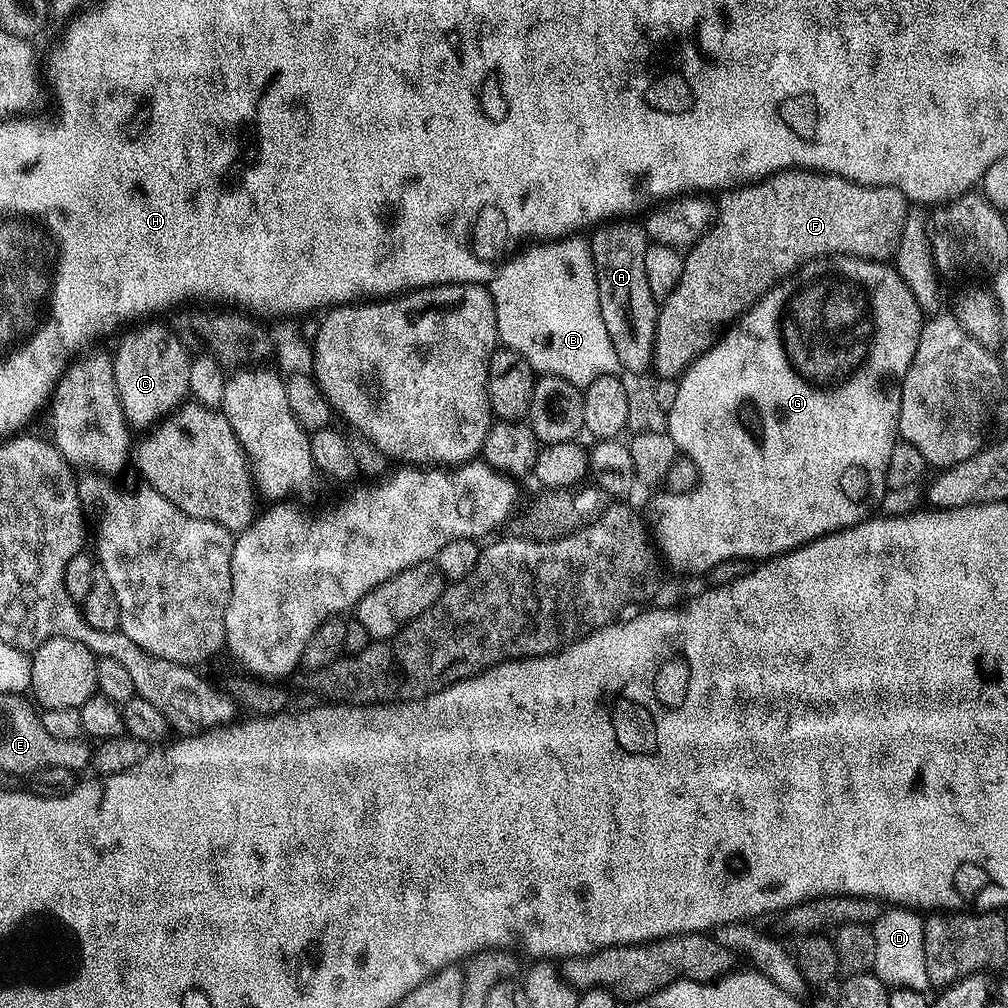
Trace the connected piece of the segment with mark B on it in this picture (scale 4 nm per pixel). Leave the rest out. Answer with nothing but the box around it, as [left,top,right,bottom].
[490,235,621,390]

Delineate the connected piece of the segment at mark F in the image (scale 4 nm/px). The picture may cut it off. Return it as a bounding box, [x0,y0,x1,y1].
[650,168,910,380]

